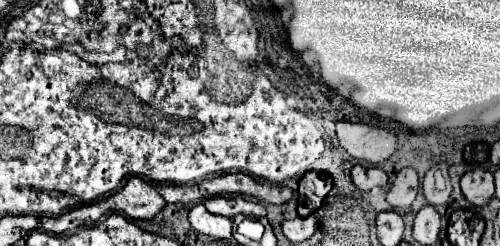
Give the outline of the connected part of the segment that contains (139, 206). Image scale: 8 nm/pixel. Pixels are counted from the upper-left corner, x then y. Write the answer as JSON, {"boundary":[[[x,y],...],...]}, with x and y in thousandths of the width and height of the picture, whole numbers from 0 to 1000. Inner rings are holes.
{"boundary":[[[268,715],[256,732],[256,878],[300,894],[328,846],[328,805],[284,724]]]}

